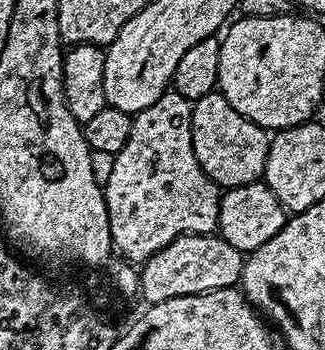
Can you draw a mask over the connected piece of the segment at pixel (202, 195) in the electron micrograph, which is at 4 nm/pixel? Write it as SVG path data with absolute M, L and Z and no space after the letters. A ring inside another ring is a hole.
M175 90L164 92L158 102L154 102L154 106L135 113L130 142L126 142L126 146L122 146L122 150L111 157L112 169L108 172L108 181L105 179L102 187L112 247L133 265L143 265L144 261L158 254L158 250L170 246L174 238L190 234L207 236L217 231L222 192L202 170L202 166L198 166L198 158L194 158L192 106L193 101L182 98L182 94Z

